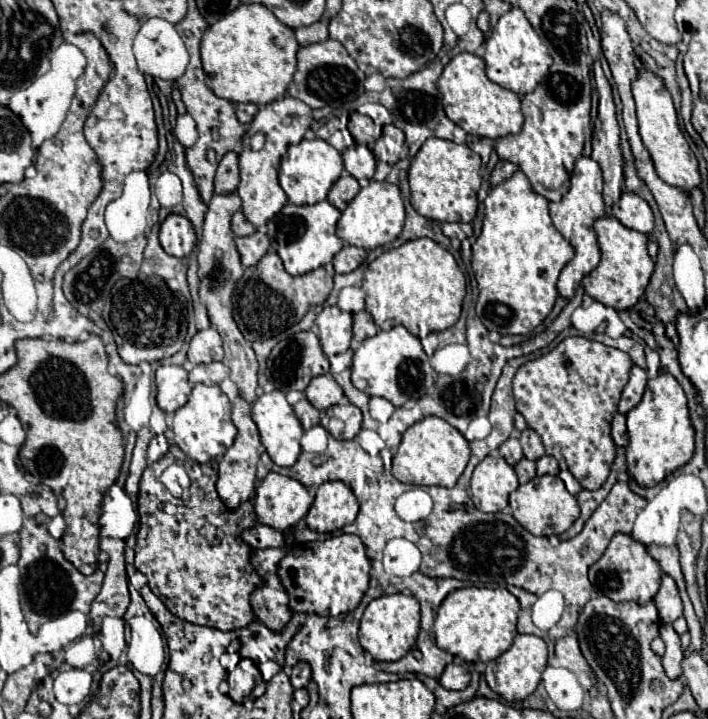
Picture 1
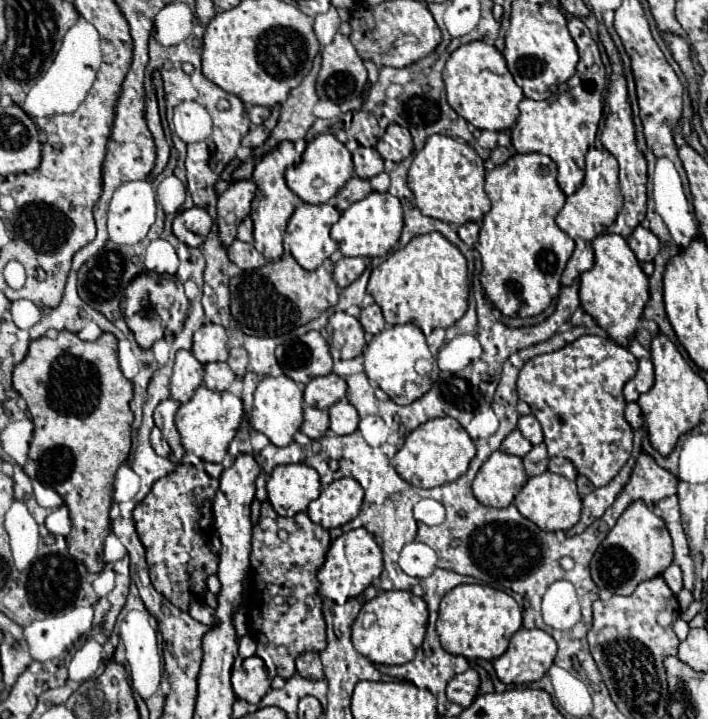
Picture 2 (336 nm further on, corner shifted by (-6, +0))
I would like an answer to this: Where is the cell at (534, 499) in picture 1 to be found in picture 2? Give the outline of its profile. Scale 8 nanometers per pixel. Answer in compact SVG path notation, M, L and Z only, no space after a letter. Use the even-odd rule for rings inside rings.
M552 471L530 477L528 483L522 487L522 491L514 499L516 509L526 519L536 523L542 531L558 531L558 529L568 531L570 527L574 527L580 521L580 503L582 503L582 499L576 491L576 483L568 481L562 475L556 475Z

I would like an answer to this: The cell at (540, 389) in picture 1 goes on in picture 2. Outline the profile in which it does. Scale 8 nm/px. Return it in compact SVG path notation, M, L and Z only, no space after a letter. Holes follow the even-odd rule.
M586 335L576 339L574 343L564 345L558 351L536 355L522 367L518 375L518 397L526 401L532 409L532 415L540 421L544 431L544 443L548 447L548 455L560 455L572 461L580 475L586 475L594 487L608 485L618 471L624 467L632 453L632 427L624 421L626 401L622 397L622 387L628 379L636 375L638 359L628 353L626 347L616 345L610 339Z

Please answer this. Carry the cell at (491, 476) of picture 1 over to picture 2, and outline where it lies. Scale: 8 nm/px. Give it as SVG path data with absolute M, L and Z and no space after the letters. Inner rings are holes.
M494 451L472 481L472 491L482 505L502 509L514 501L526 481L520 457Z

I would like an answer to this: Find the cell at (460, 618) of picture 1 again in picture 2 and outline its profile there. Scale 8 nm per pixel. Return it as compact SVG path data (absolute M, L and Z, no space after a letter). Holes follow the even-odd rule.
M458 585L448 591L440 603L436 631L442 647L452 655L466 659L492 661L500 657L510 643L510 637L522 627L522 607L504 591L488 585Z

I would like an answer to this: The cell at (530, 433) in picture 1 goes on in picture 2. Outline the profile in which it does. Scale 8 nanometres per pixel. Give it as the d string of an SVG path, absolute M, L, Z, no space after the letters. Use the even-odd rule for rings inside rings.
M526 415L526 417L520 417L520 421L518 421L518 429L520 429L520 433L532 443L532 445L540 445L542 443L542 427L540 427L540 423L536 421L536 417L534 415Z

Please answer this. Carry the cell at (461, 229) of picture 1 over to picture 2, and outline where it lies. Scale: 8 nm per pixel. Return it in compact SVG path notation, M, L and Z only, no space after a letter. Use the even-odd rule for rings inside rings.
M470 222L458 228L458 235L468 246L473 246L478 240L480 226L476 223Z

